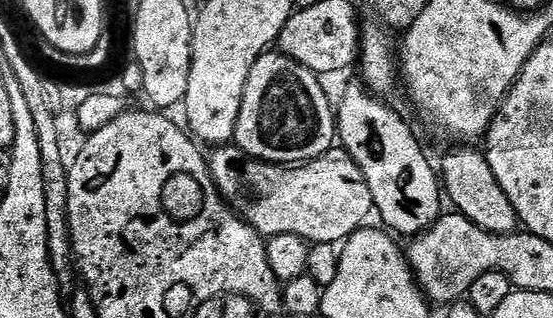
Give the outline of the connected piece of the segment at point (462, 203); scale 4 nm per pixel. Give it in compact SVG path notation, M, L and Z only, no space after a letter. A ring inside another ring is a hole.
M463 145L459 151L451 151L443 159L441 167L441 187L451 198L451 203L458 214L473 221L481 229L494 235L512 234L520 226L513 205L509 205L509 197L505 197L505 189L497 185L497 177L493 177L493 169L489 169L489 161L482 150L471 151L470 146Z

